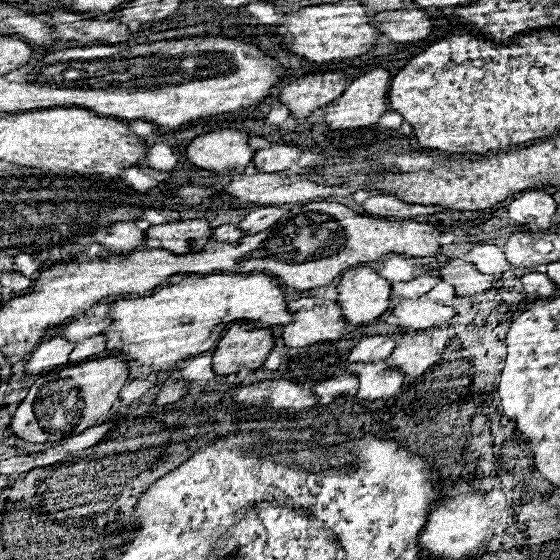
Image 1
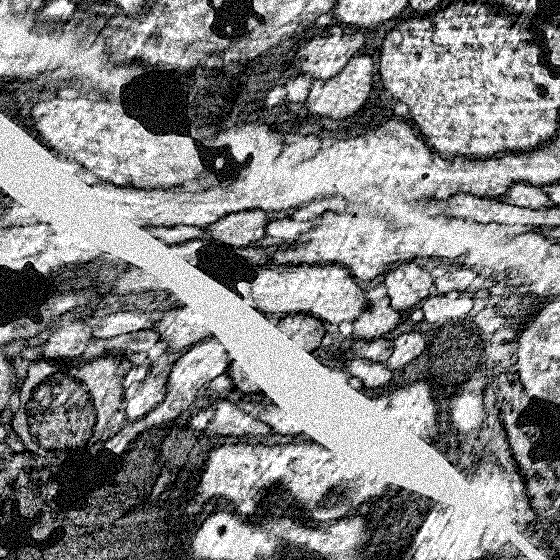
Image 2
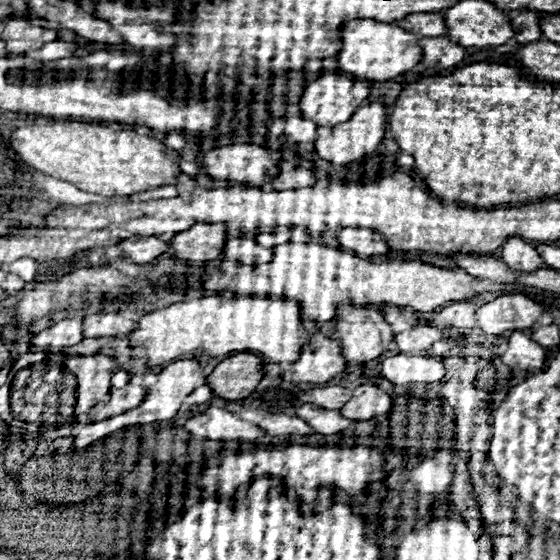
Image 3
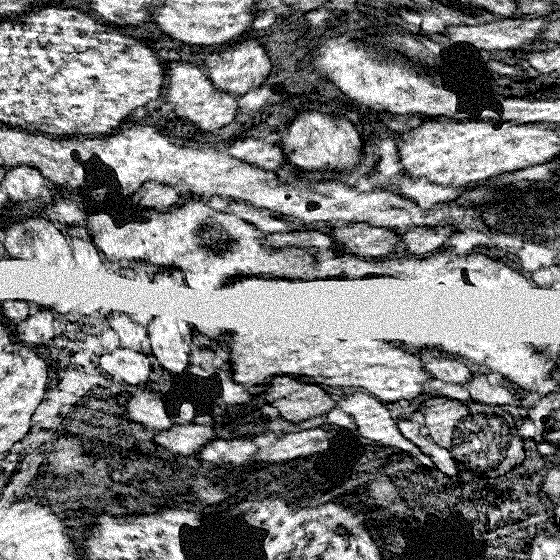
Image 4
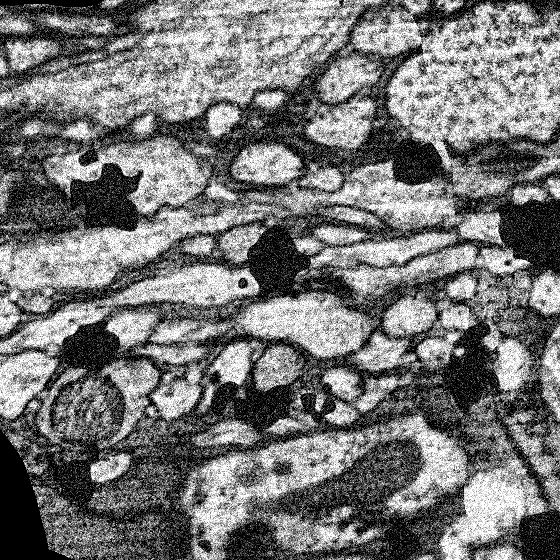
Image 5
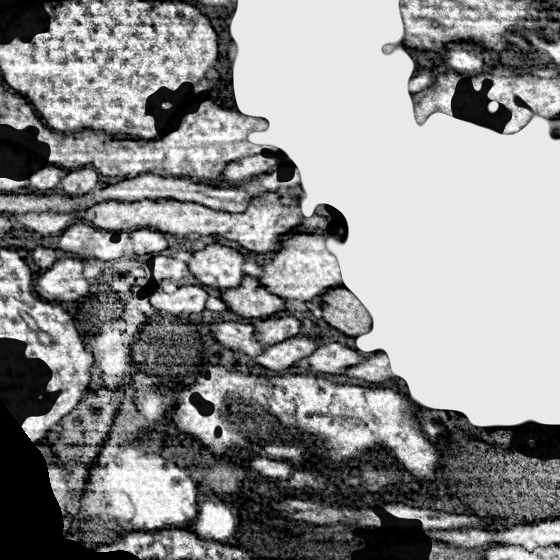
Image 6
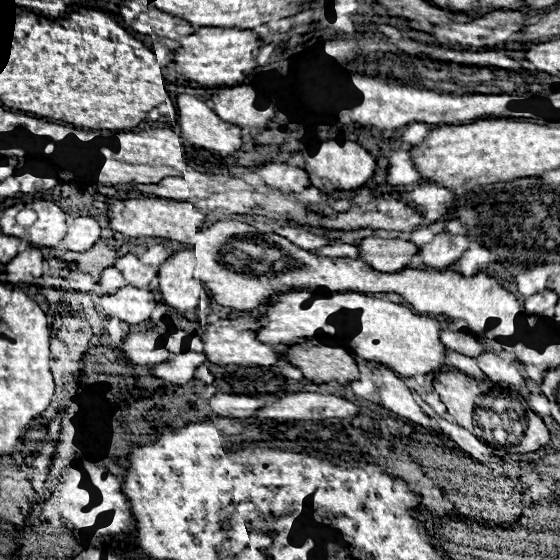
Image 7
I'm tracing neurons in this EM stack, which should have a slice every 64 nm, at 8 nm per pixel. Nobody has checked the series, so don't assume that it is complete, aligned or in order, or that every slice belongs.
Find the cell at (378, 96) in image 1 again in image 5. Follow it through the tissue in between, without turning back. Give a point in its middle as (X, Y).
(347, 126)

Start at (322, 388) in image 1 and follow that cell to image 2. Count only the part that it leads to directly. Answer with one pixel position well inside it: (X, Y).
(283, 421)

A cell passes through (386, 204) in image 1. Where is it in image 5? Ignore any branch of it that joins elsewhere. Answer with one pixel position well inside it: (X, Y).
(348, 215)

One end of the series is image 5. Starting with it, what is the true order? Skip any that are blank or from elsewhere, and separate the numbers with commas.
5, 6, 2, 3, 4, 7, 1

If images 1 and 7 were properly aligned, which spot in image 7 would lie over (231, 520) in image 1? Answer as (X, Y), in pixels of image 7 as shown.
(359, 521)

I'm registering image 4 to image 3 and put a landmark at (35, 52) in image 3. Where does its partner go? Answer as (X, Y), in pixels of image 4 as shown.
(543, 72)

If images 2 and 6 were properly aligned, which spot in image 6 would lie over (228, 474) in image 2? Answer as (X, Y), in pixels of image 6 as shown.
(369, 414)

